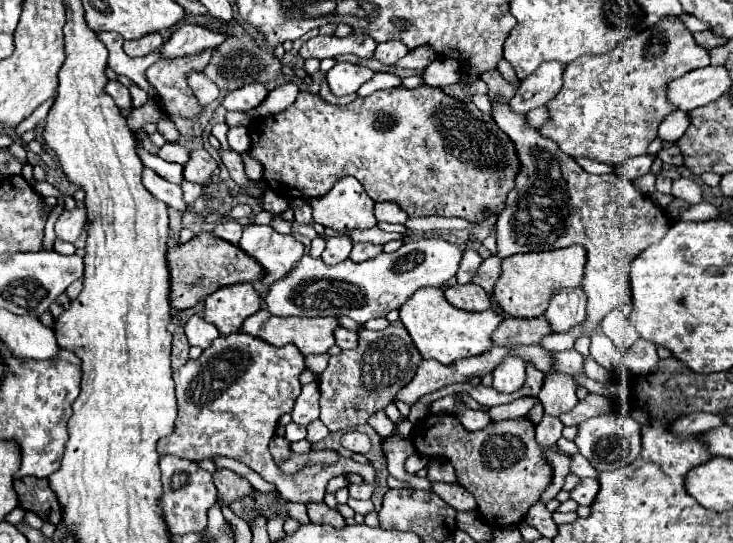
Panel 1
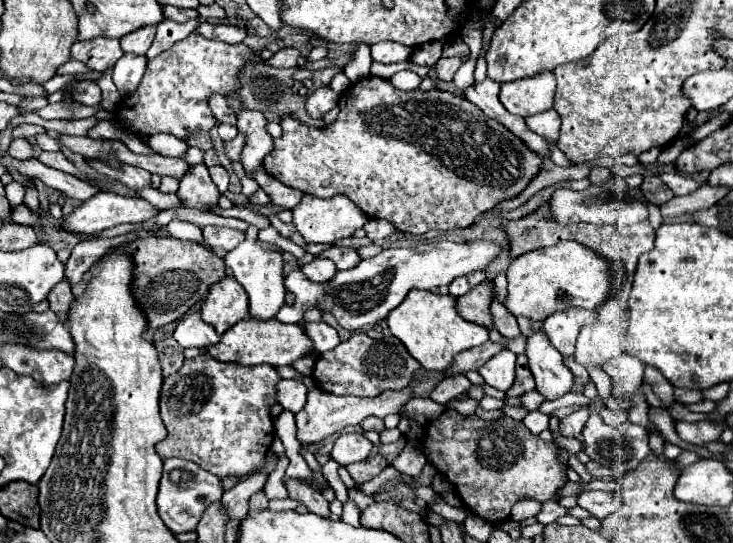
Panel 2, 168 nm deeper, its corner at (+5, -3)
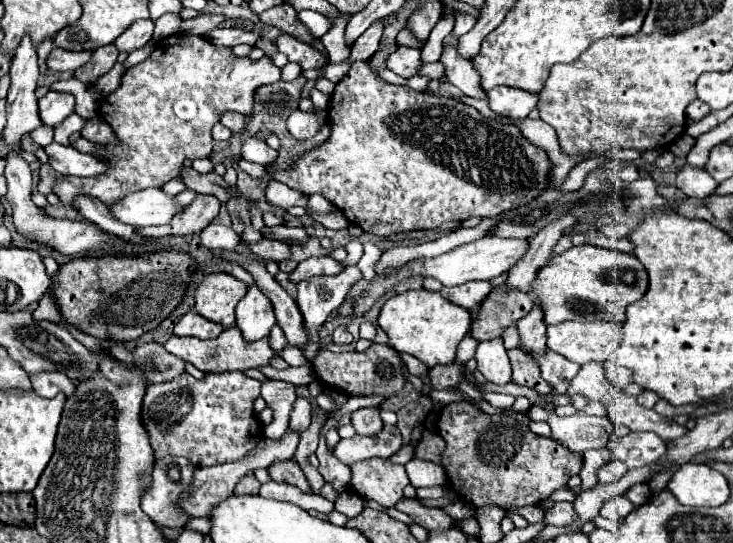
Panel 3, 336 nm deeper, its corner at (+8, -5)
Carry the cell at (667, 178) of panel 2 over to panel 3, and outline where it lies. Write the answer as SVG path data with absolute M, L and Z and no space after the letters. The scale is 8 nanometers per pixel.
M684 165L676 177L676 187L684 191L688 197L708 197L716 189L716 181L706 173L706 169L696 169Z

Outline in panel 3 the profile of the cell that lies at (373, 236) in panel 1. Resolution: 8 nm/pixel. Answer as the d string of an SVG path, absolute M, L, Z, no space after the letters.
M262 239L256 245L250 245L250 249L254 253L258 253L264 259L272 259L272 261L284 261L290 257L290 249L292 245L286 241L272 241L272 239Z

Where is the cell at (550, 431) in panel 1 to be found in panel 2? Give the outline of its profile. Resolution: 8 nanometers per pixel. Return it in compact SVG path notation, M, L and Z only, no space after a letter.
M529 411L523 417L523 423L525 423L525 427L529 427L531 433L539 435L543 429L549 427L549 417L545 413L541 413L541 411Z

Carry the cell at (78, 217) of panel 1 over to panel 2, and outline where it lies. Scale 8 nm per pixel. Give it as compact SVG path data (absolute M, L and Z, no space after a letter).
M99 191L95 197L77 207L69 217L65 217L65 221L69 231L93 239L95 233L107 227L121 223L145 223L159 213L161 213L159 207L147 203L141 197L127 197L111 191Z

